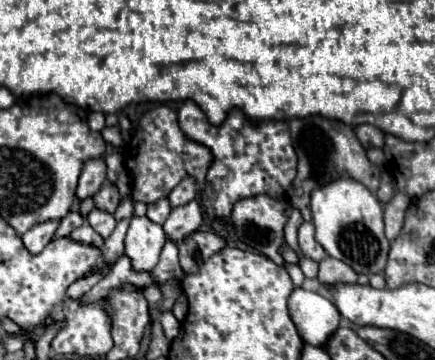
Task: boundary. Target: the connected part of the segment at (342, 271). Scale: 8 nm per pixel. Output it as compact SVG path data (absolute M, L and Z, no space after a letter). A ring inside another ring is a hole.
M326 257L320 261L318 281L322 285L336 285L336 283L356 283L358 275L350 265L344 265L344 261L336 261L334 257Z

